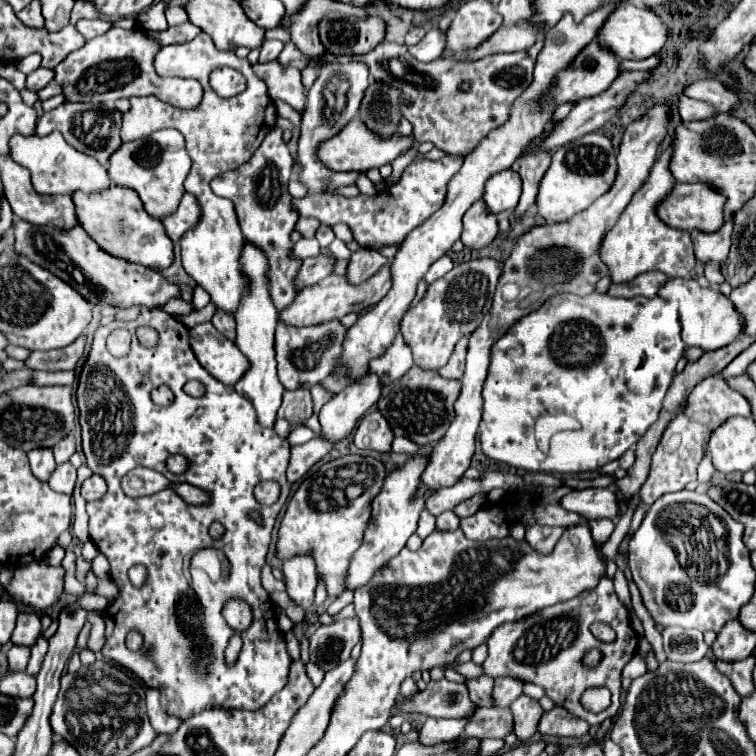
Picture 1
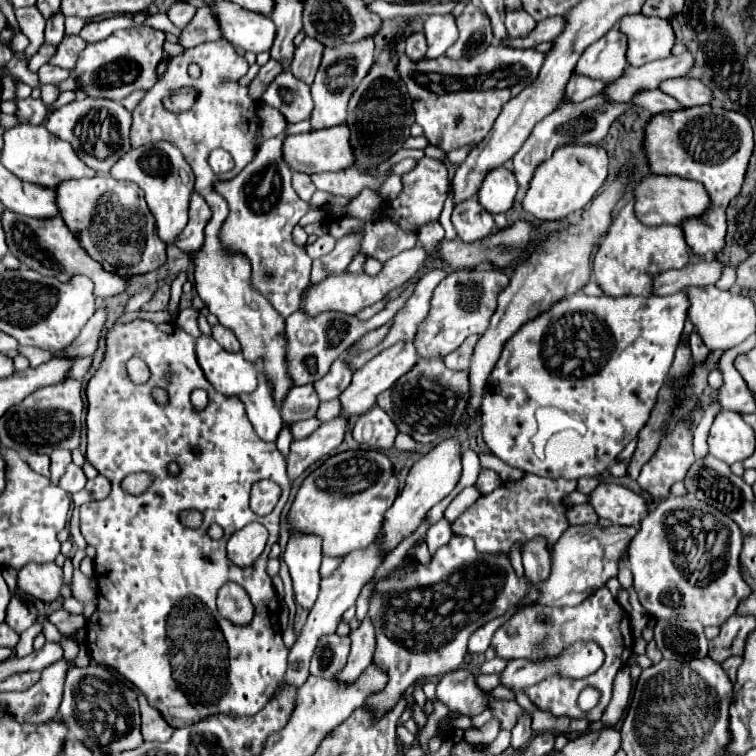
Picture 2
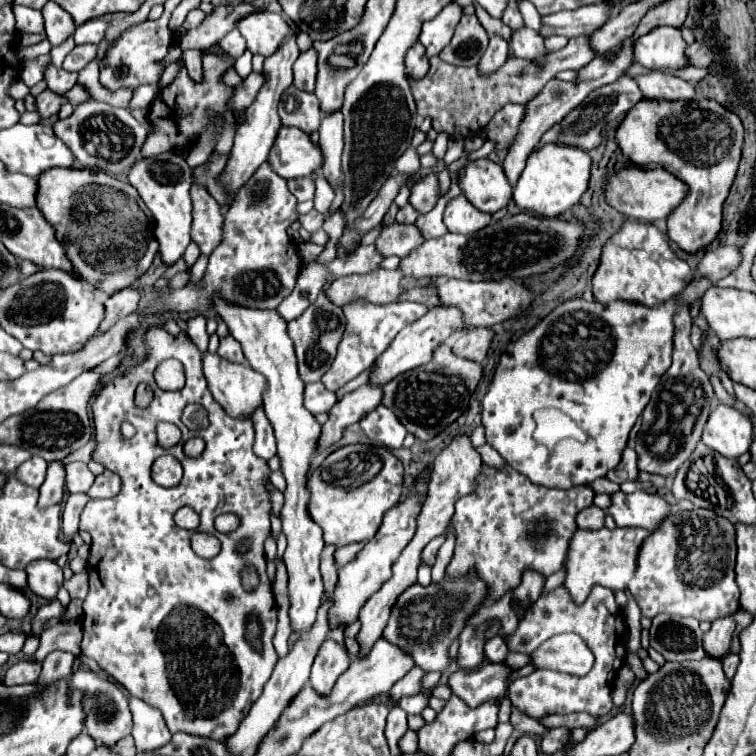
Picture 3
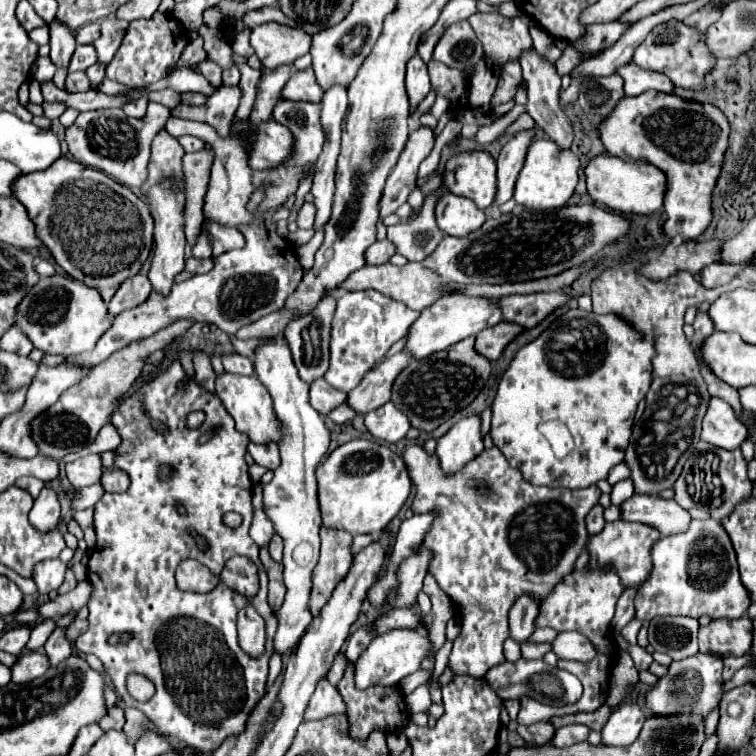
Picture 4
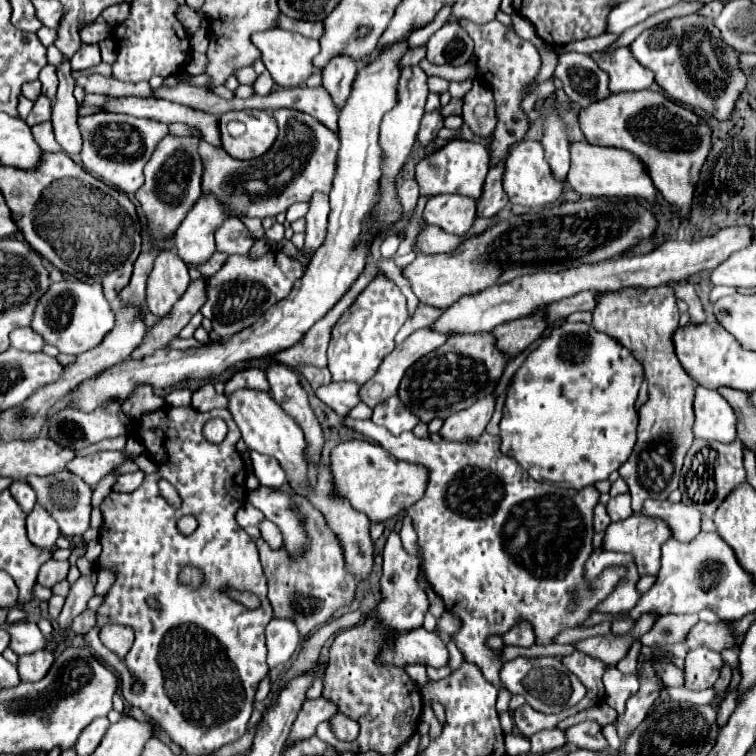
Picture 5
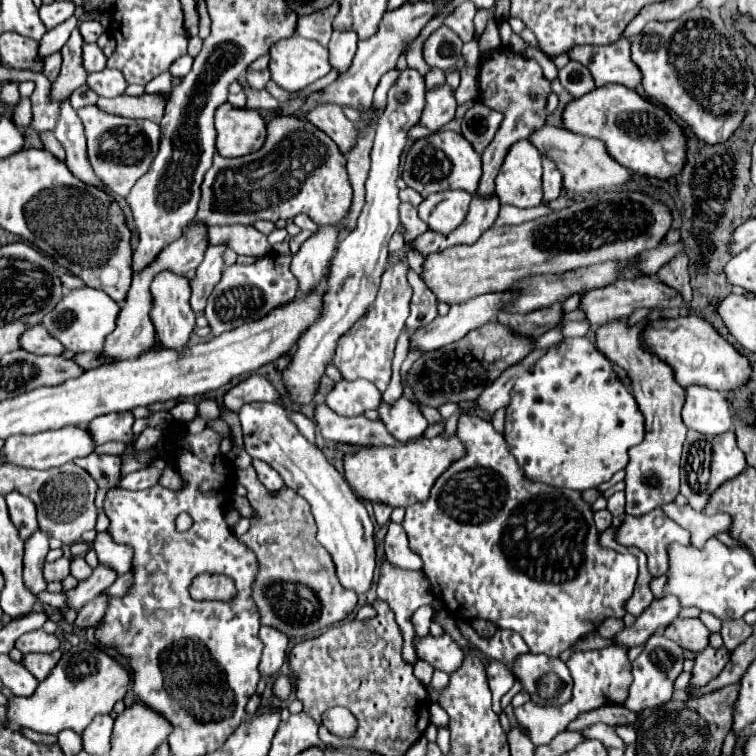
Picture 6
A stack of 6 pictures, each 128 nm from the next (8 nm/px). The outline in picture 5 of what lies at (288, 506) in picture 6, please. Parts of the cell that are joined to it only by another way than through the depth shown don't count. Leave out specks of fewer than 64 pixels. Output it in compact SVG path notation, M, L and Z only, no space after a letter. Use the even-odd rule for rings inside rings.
M300 496L294 498L294 504L300 506L300 512L306 516L306 530L310 534L310 546L306 556L292 560L284 552L284 548L272 550L262 538L256 540L256 544L260 550L264 574L268 578L268 600L274 608L274 616L276 618L292 616L300 628L300 634L306 636L312 630L320 628L324 622L328 622L338 608L352 602L356 580L352 580L352 576L344 572L344 554L340 548L340 540L336 540L336 534L332 534L332 530L328 528L322 512Z

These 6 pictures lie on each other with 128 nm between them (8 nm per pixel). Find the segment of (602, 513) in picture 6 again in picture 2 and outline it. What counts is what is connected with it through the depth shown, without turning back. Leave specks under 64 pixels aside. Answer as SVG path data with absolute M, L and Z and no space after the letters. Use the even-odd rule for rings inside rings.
M580 504L580 506L570 506L568 508L566 520L568 520L570 526L574 526L574 524L596 524L598 516L588 504Z

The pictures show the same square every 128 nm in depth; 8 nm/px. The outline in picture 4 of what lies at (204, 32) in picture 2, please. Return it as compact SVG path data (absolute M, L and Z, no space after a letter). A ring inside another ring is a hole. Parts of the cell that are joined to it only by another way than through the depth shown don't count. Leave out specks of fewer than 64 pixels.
M274 4L274 6L264 6L264 8L258 8L258 10L252 10L252 12L246 12L244 14L244 24L248 28L252 26L258 26L258 24L264 24L264 22L270 22L270 20L276 20L280 24L288 24L288 26L296 26L294 20L290 20L288 16L282 14L282 10Z

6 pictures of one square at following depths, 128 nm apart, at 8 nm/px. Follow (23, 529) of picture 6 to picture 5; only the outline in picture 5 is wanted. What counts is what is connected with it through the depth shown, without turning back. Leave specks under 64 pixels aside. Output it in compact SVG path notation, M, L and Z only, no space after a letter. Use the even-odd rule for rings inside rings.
M14 480L10 484L10 492L18 500L18 504L22 506L22 510L26 514L30 514L32 508L34 508L34 502L36 502L36 492L32 490L32 486L26 480Z

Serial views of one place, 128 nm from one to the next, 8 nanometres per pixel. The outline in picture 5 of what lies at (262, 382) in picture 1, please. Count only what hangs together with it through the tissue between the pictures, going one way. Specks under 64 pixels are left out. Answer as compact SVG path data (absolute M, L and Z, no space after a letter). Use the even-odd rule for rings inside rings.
M250 452L252 464L254 464L254 474L258 476L260 484L278 488L286 482L284 470L280 470L280 464L272 456L264 456L260 452Z

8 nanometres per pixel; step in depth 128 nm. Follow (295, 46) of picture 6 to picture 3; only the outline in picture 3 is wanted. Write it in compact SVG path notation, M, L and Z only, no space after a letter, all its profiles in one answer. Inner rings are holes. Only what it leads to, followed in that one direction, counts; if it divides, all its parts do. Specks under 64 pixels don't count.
M254 12L244 16L238 24L240 34L246 38L246 48L252 54L270 56L276 48L294 34L294 30L284 22L280 14L272 12Z

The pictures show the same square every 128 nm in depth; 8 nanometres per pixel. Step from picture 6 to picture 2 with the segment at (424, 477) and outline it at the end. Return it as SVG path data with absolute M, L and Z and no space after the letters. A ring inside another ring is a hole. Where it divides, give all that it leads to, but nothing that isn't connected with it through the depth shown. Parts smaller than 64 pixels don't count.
M346 450L330 456L302 482L290 512L288 530L322 538L322 554L342 558L352 550L372 544L384 522L386 510L398 496L392 462L378 450Z

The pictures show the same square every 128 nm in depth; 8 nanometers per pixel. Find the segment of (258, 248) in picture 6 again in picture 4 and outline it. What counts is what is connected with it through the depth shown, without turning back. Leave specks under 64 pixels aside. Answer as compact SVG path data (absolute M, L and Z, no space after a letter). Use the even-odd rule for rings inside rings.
M206 220L204 230L208 234L208 240L210 240L214 256L224 254L224 252L228 252L232 248L242 248L244 246L244 236L232 226L222 226L218 222Z

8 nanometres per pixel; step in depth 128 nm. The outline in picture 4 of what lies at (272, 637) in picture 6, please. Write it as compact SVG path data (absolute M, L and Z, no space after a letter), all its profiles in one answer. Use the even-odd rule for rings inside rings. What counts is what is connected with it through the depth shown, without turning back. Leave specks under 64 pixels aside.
M268 338L260 342L254 350L254 372L258 380L268 388L274 400L276 418L282 422L284 440L280 440L280 468L276 468L270 484L264 486L264 506L266 514L276 526L276 532L284 540L284 582L286 582L286 598L282 608L276 612L278 616L278 632L274 638L274 648L278 652L286 652L296 648L300 638L304 636L308 624L312 622L312 614L308 612L308 596L312 592L312 570L320 552L320 508L316 494L316 476L314 470L322 456L328 450L330 432L324 424L324 418L308 404L308 384L300 380L296 366L292 362L292 354L288 352L288 344L284 338Z

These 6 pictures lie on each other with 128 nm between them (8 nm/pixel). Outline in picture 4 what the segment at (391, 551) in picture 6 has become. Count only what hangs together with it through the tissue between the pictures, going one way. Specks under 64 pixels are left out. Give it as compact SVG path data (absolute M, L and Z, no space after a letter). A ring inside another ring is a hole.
M422 548L416 556L402 562L398 570L400 588L396 590L396 594L390 596L392 608L410 608L416 602L416 596L422 590L422 580L428 574L430 560L432 560L432 550ZM364 626L364 628L356 630L356 632L350 636L350 640L348 640L346 654L350 656L350 660L352 660L352 662L356 660L356 656L360 656L360 654L362 654L362 650L364 650L364 648L370 644L370 640L374 638L374 636L368 632L368 628L370 628L370 626Z

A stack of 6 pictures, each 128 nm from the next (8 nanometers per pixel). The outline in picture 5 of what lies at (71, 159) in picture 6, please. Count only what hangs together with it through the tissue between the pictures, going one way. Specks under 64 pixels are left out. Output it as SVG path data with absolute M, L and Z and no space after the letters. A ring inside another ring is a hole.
M64 58L62 64L56 66L56 76L58 76L58 94L52 106L52 124L54 124L54 134L58 144L64 148L66 154L78 154L82 148L80 140L80 130L78 130L78 102L72 96L74 90L74 78L72 78L72 68L70 60Z

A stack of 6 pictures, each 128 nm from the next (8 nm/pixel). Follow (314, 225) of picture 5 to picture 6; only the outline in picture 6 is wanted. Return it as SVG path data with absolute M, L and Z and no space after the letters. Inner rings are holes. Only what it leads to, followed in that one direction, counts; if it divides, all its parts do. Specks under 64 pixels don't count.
M318 226L316 232L292 256L292 272L300 282L300 294L310 292L324 280L328 262L332 260L338 244L336 226Z

